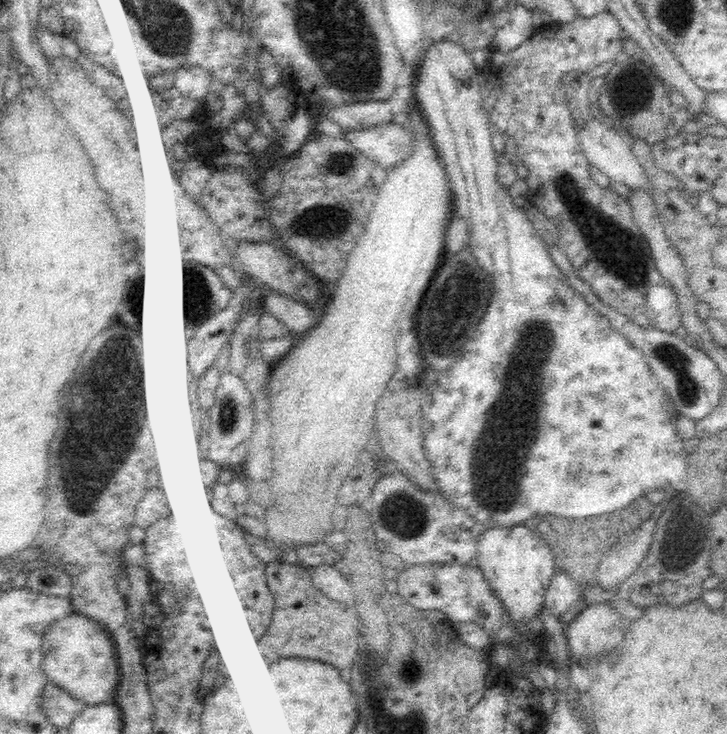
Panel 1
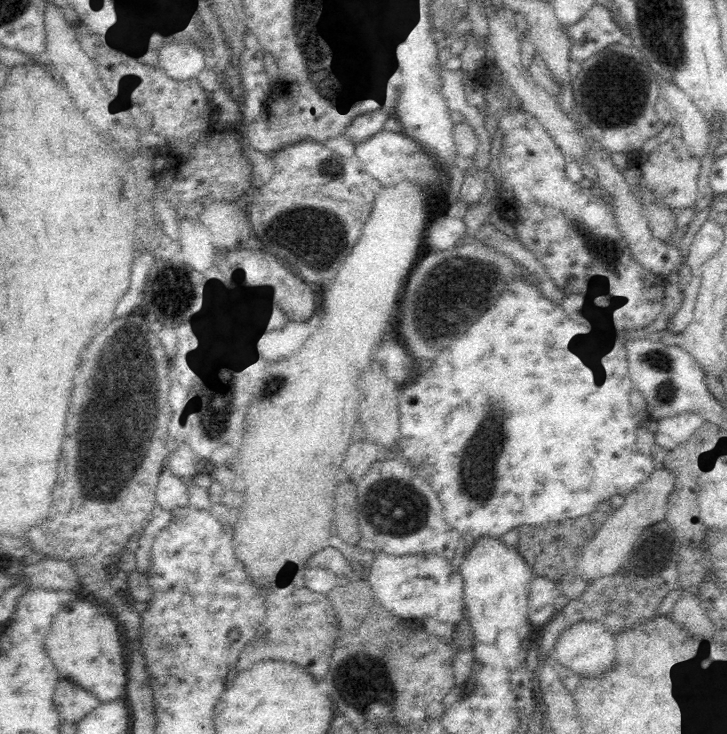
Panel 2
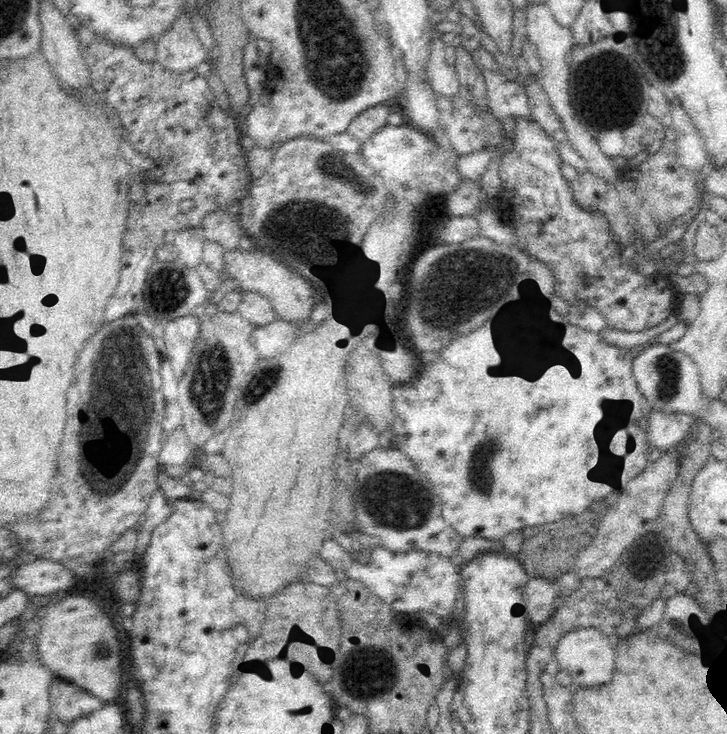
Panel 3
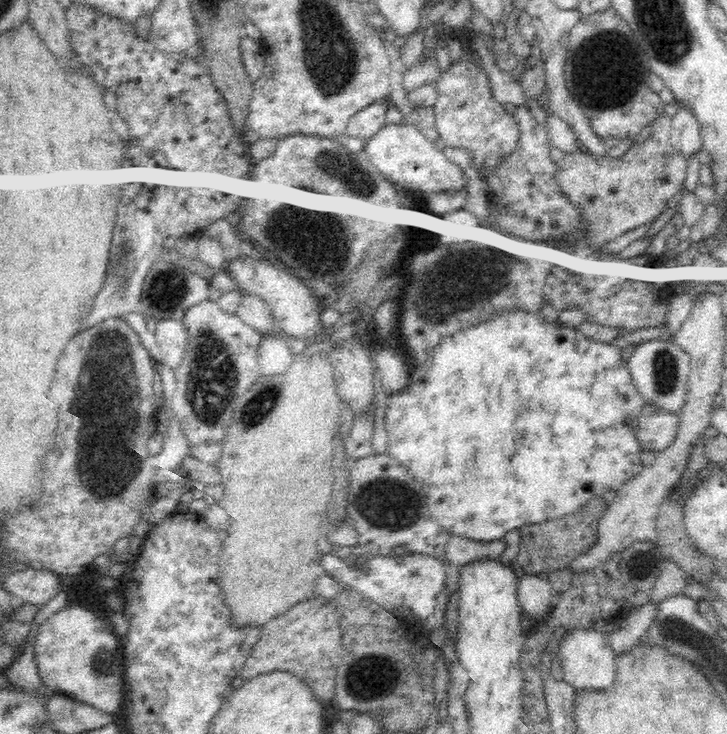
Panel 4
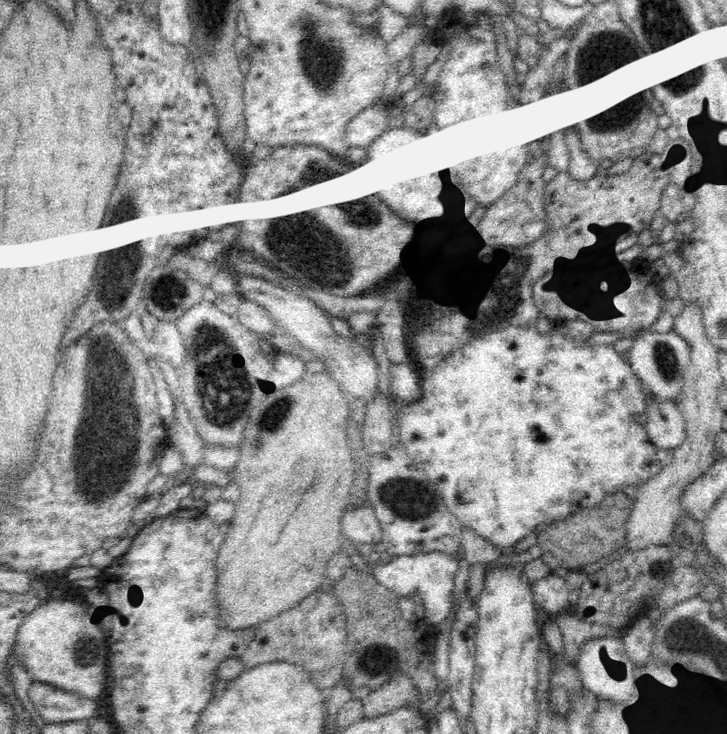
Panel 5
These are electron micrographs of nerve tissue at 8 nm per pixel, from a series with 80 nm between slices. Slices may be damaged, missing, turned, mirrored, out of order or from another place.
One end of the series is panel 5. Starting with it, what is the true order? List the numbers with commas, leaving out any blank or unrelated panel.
5, 4, 3, 2, 1

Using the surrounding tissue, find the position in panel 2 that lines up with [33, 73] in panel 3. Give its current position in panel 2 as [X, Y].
[32, 63]

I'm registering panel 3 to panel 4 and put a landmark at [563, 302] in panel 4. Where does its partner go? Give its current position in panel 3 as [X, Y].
[575, 306]

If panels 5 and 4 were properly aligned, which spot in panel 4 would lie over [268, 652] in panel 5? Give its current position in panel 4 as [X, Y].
[264, 661]

